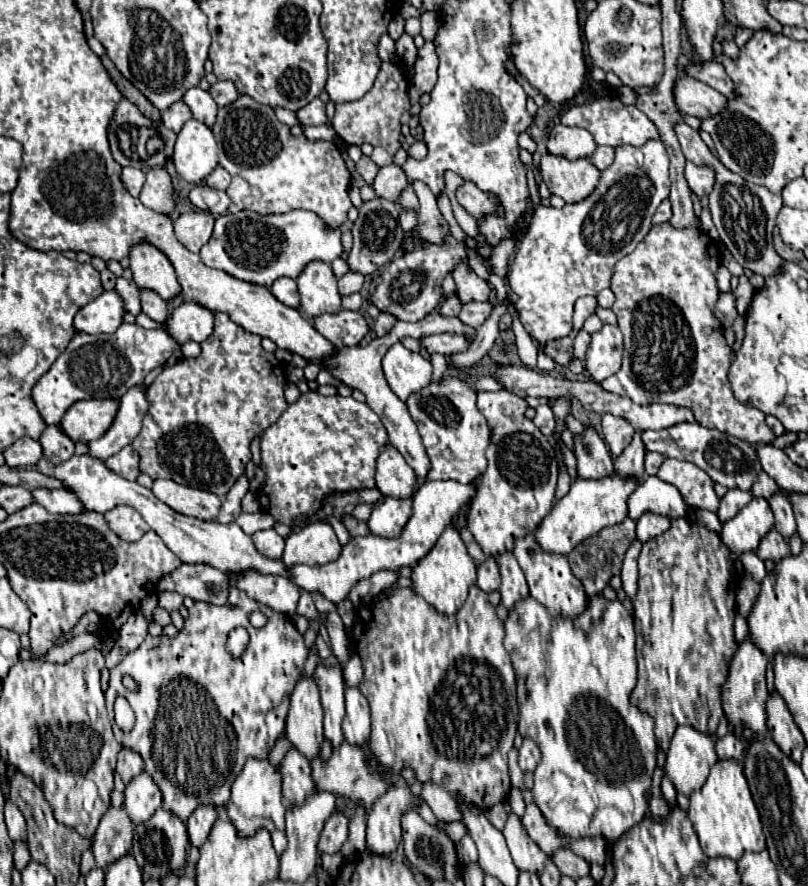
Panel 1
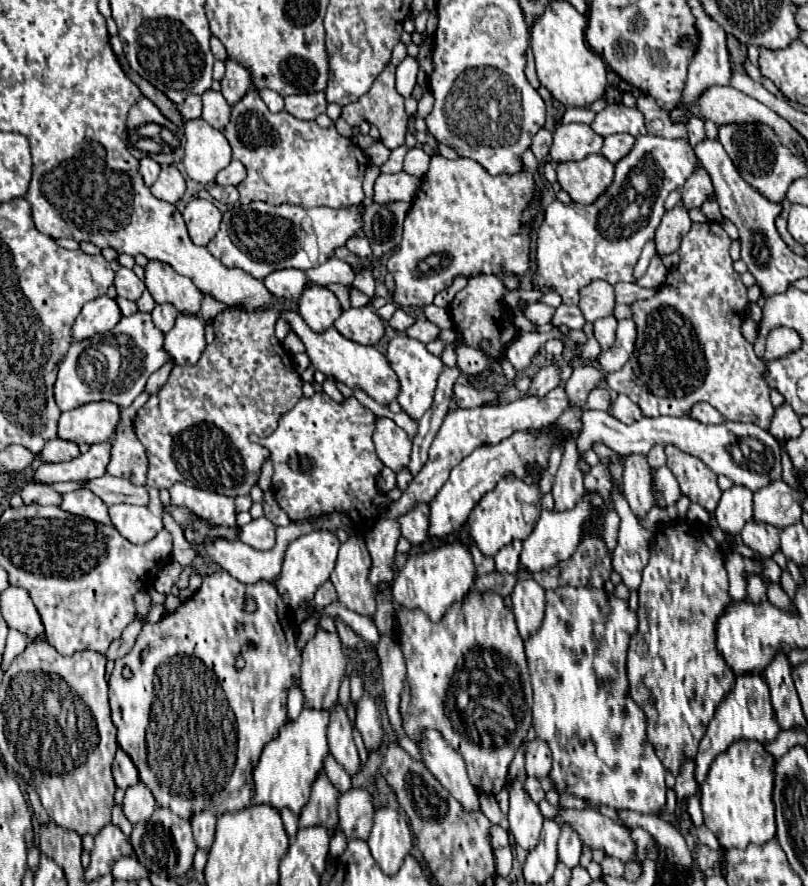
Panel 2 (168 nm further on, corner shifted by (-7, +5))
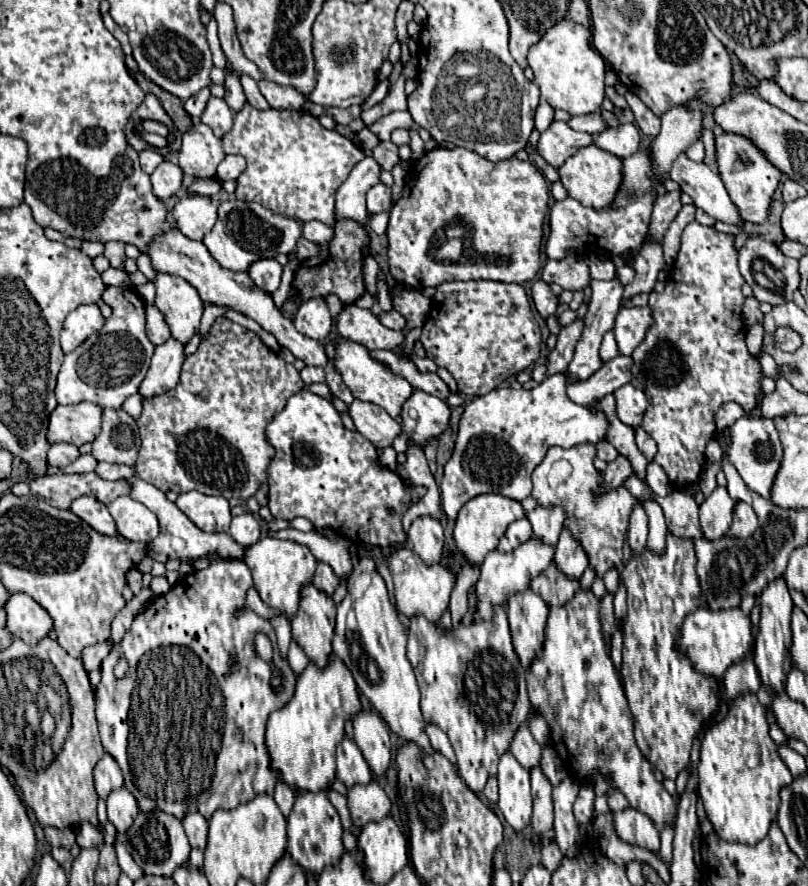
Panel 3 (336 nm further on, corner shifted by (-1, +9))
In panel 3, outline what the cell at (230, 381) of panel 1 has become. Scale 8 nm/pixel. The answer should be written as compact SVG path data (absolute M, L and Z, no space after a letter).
M217 318L213 328L209 330L207 338L201 342L199 350L189 356L183 364L183 370L181 370L181 380L179 384L161 394L161 396L155 396L155 398L149 398L143 402L143 414L141 418L137 420L137 426L139 426L139 436L141 436L141 448L139 448L139 458L137 458L137 464L135 464L135 476L139 476L141 480L157 486L159 490L163 492L177 492L177 494L183 494L183 492L189 492L189 490L197 490L201 494L211 494L211 496L223 496L223 498L239 498L241 502L247 502L251 496L255 496L255 492L259 490L261 484L267 482L267 468L269 468L269 462L275 454L275 448L269 444L267 436L265 436L265 428L269 426L269 422L273 420L273 416L283 410L287 398L295 392L299 392L303 388L303 380L299 378L299 372L295 370L293 364L287 364L281 356L277 356L275 352L271 352L253 332L249 332L247 328L231 322L229 318Z

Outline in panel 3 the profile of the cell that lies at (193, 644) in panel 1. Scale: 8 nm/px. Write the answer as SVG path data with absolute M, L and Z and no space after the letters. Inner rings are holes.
M213 558L209 568L185 576L167 594L155 596L147 604L145 612L135 616L123 642L113 650L113 658L103 660L103 682L95 690L101 744L105 752L117 760L125 778L125 788L135 796L137 806L143 812L159 808L159 802L155 798L157 806L153 806L153 798L145 794L145 786L137 784L155 784L157 770L163 770L161 780L165 780L165 796L171 798L171 792L175 792L175 818L179 820L183 820L187 810L191 810L191 802L197 804L197 810L209 820L217 808L231 810L241 802L251 800L255 794L273 794L275 784L279 782L279 776L271 768L271 758L265 744L265 726L269 714L283 708L293 698L297 676L291 666L287 666L287 660L279 654L273 626L245 608L245 592L251 586L251 572L243 560ZM237 610L241 610L241 614L235 614ZM257 632L263 632L273 642L273 664L285 674L285 690L281 694L275 694L271 688L271 664L263 662L253 648ZM231 650L239 662L239 668L231 668ZM119 658L127 658L129 662L129 672L121 680L113 674L113 666L119 662ZM127 722L139 734L145 752L127 750ZM185 726L193 726L193 732L181 734L187 732Z

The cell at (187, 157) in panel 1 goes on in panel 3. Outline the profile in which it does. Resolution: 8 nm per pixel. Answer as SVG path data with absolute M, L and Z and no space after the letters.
M195 124L183 134L179 166L193 178L213 178L219 162L225 158L221 140L205 124Z

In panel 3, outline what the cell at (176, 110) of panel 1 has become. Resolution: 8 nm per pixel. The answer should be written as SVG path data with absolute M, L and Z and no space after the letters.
M203 88L203 90L199 90L195 96L191 96L191 98L185 102L185 110L191 114L191 118L193 118L195 122L201 118L201 112L205 110L209 98L211 98L209 88Z

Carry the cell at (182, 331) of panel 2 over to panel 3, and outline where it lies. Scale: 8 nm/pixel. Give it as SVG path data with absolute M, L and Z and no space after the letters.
M175 338L167 340L163 346L157 346L149 372L139 386L139 394L143 396L143 400L165 394L167 390L175 388L179 382L183 362L183 344Z

